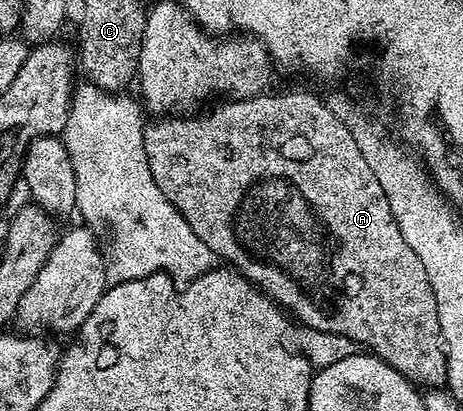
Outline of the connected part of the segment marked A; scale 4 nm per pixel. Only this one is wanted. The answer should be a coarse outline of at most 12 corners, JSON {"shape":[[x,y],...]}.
{"shape":[[311,91],[143,129],[157,189],[303,327],[420,388],[437,302]]}

